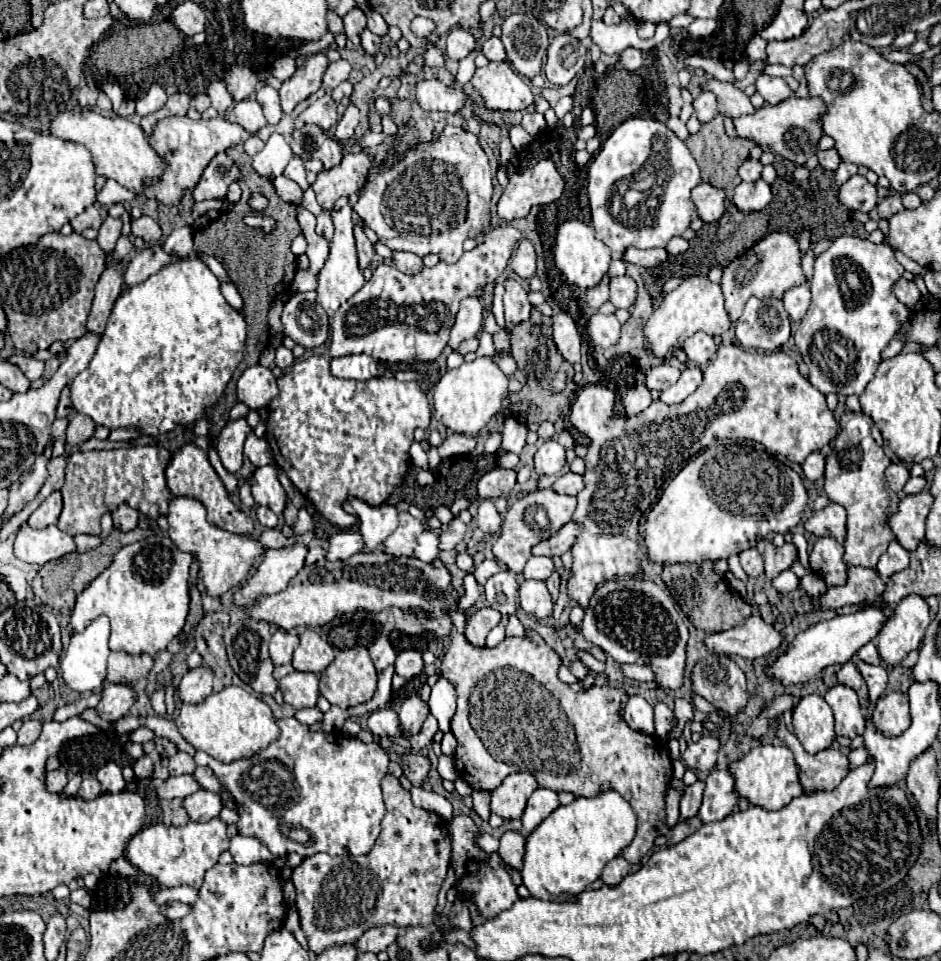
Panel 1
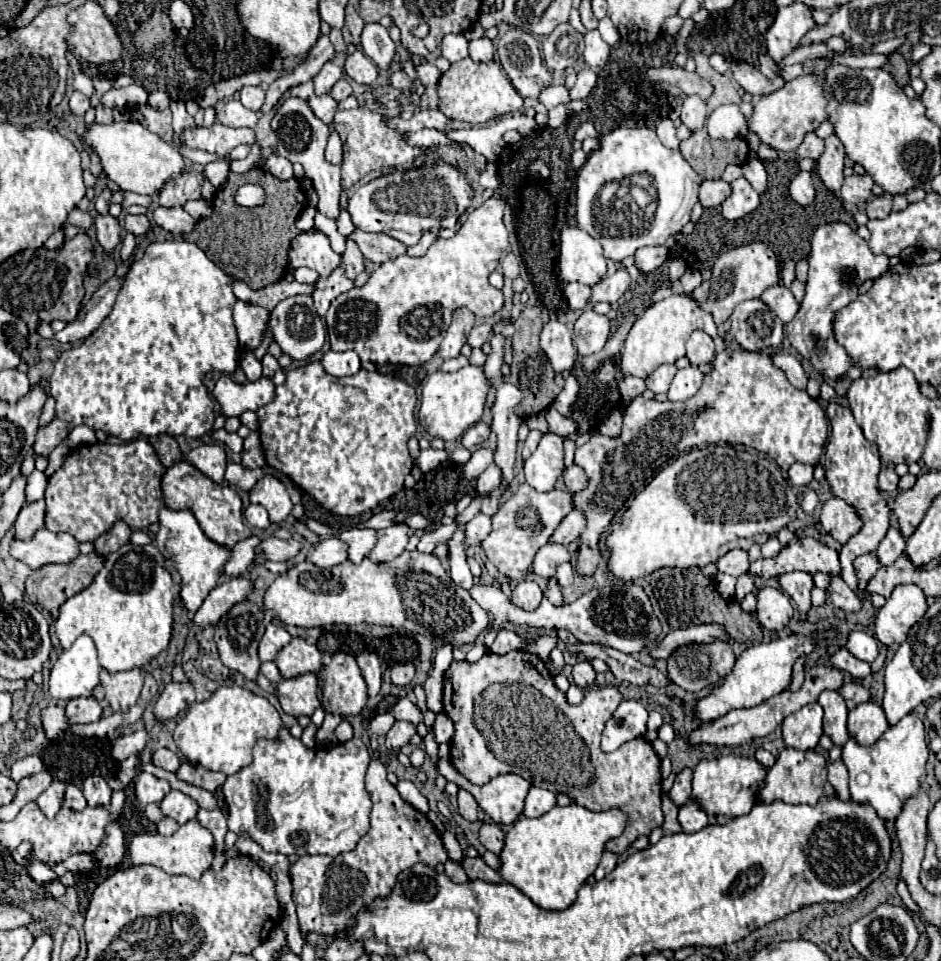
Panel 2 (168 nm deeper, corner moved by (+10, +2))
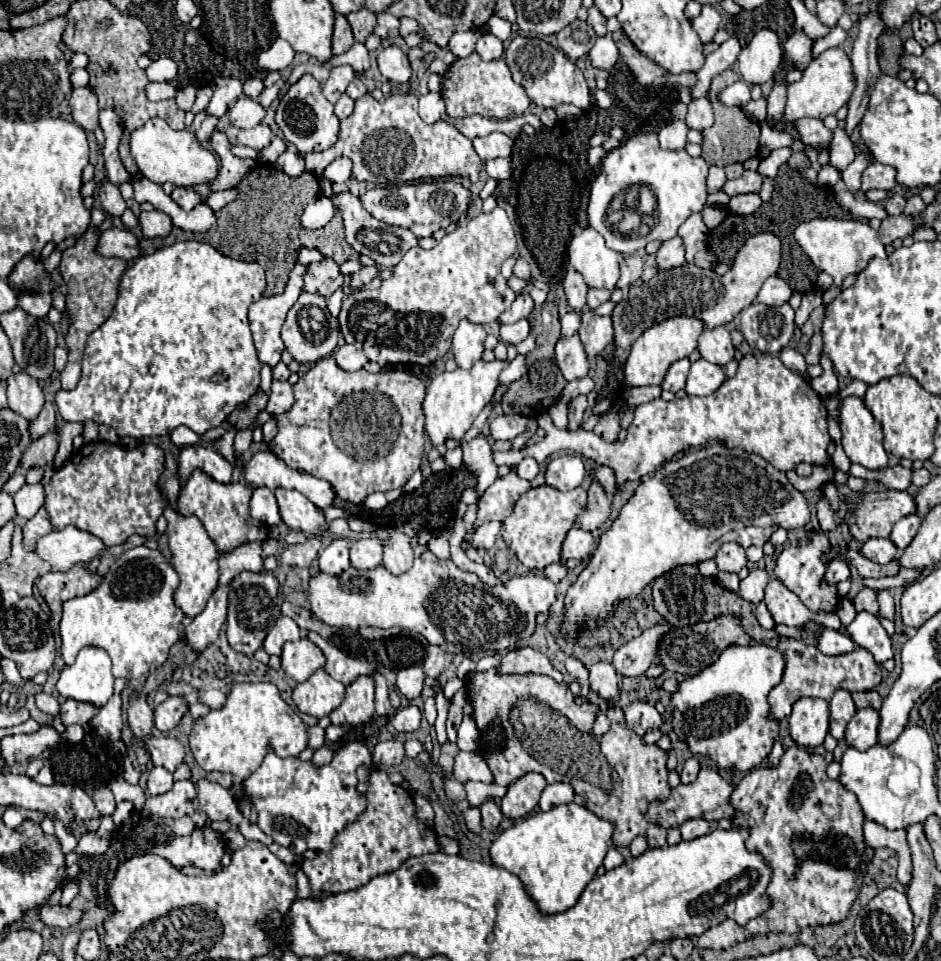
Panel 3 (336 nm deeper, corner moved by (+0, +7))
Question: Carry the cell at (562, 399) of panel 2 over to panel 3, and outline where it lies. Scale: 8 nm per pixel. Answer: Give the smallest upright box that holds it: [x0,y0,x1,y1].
[568,396,588,430]

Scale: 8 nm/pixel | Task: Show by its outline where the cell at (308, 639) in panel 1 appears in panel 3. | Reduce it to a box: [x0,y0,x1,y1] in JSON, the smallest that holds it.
[280,638,326,682]

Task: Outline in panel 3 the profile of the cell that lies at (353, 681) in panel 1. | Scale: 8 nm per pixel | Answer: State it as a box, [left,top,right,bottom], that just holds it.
[330,676,374,726]

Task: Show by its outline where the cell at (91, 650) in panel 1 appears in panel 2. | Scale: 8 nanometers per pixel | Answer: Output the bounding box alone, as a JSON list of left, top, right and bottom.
[50,633,100,699]

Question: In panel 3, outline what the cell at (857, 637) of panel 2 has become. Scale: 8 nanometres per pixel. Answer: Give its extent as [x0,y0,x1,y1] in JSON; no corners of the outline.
[846,610,894,664]

